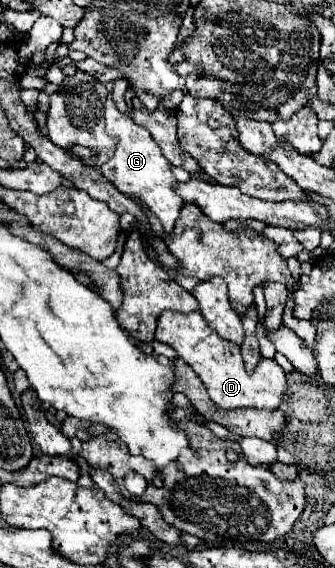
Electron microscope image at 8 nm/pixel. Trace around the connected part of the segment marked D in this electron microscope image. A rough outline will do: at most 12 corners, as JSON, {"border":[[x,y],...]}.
{"border":[[200,312],[158,318],[220,408],[278,408],[286,374],[264,358],[246,372],[240,348]]}

